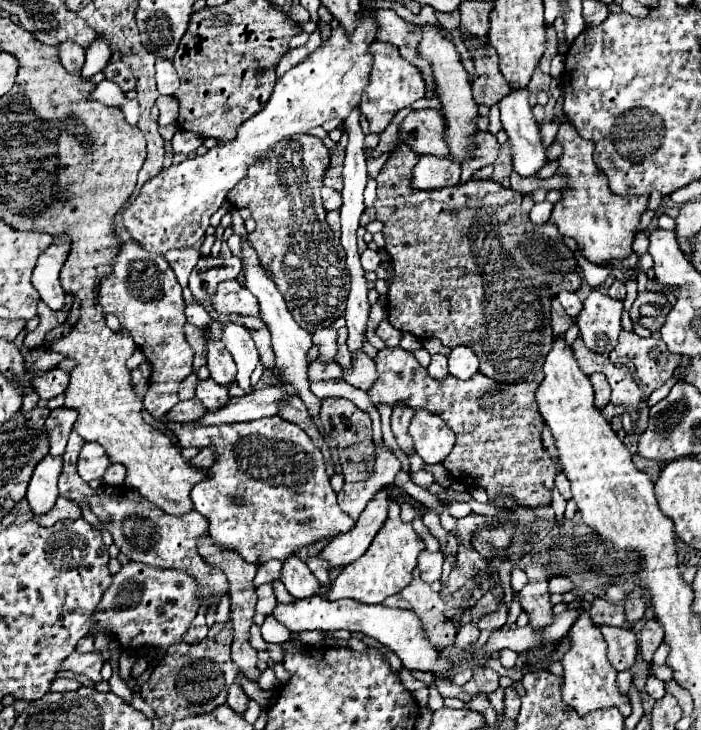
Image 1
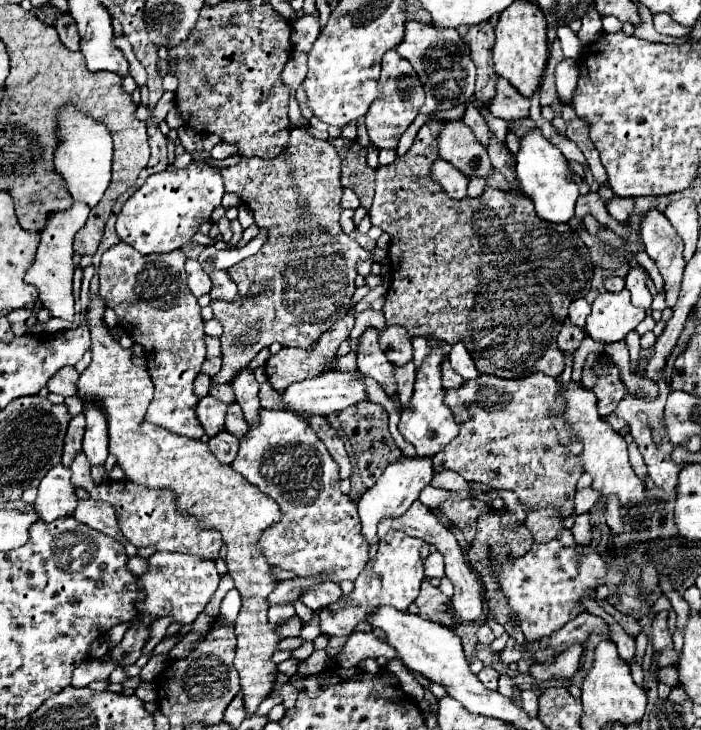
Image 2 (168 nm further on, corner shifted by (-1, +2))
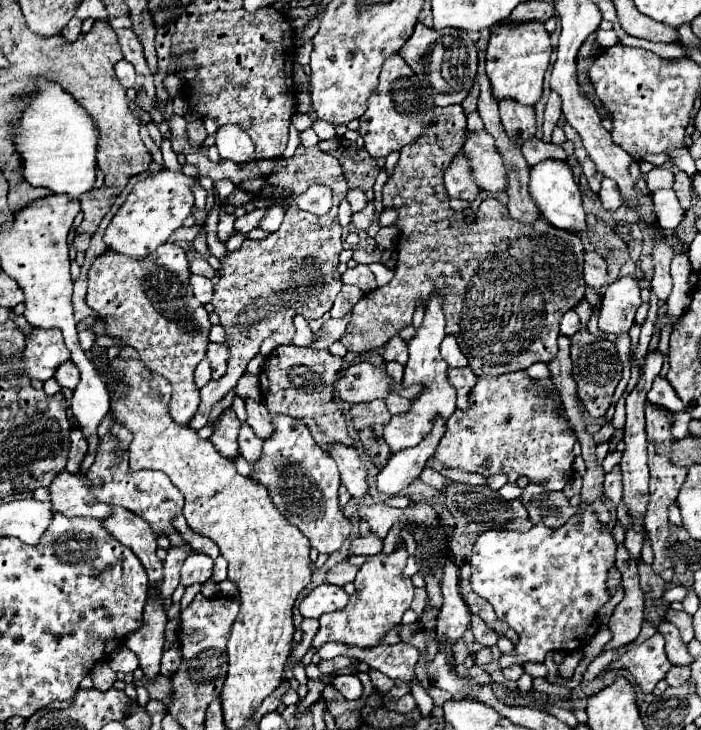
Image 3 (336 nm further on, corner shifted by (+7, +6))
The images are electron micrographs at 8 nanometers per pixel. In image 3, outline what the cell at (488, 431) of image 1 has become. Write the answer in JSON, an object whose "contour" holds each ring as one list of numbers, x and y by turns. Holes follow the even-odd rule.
{"contour":[[523,370,505,374,501,378,479,378,477,386,473,386,473,396,469,396,469,404,471,408,467,412,455,410,447,422,447,434,437,446,435,456,447,468,477,472,481,476,519,472,531,482,547,486,547,490,563,490,563,486,573,478,575,432,567,418,557,410,553,396,547,390,541,390,537,382,531,380]]}

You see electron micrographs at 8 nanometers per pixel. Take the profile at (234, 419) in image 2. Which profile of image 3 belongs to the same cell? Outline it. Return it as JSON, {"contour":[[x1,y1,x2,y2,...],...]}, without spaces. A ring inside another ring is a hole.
{"contour":[[241,424,241,438,239,438,239,450,241,456,249,462,257,462,261,458,261,450,263,450,263,440,253,432,253,428,249,428,247,424]]}

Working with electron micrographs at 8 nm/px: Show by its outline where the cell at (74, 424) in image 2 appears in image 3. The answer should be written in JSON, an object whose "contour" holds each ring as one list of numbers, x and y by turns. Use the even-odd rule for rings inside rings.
{"contour":[[73,428,71,430,71,450,69,450,69,462,67,462,67,472,71,474,79,474,81,470,81,462,87,454,87,440,83,438,81,430,79,428]]}

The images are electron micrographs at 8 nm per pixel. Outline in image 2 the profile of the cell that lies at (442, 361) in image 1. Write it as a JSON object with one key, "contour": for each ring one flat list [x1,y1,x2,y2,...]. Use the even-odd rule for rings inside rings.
{"contour":[[445,358,441,362,441,382,443,382,443,388,457,388,457,386,461,386,461,382,465,382,459,374,453,372,449,358]]}

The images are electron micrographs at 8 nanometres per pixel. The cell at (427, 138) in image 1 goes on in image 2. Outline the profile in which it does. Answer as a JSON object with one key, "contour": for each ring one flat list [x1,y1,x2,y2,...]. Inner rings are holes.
{"contour":[[441,122,435,140,439,156,457,166,457,170,461,170,465,176,487,178,491,174,487,148,475,140,473,132,463,122]]}

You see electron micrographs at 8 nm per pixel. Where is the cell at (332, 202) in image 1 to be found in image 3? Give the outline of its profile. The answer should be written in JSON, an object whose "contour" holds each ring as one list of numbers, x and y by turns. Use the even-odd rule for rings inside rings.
{"contour":[[349,190,347,200,351,202,353,212,361,212,361,210,365,210,365,208,367,208,367,204,369,204,369,200,367,200,365,192,361,192,361,190]]}

